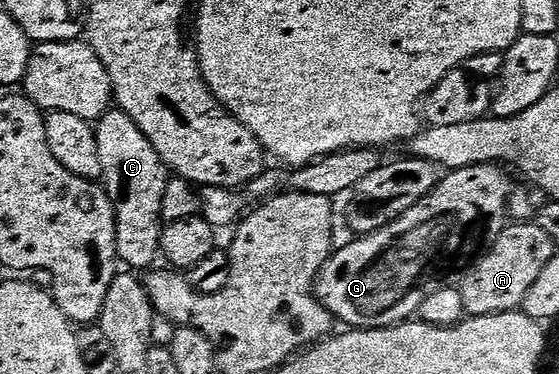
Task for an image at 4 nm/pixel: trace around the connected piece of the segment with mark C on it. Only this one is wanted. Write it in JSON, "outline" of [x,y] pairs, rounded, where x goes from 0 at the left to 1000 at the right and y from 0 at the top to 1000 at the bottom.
{"outline":[[[195,294],[170,334],[172,377],[186,447],[184,479],[193,481],[190,503],[204,519],[208,551],[208,671],[213,693],[236,717],[265,722],[288,682],[290,535],[304,479],[302,452],[295,449],[275,390],[247,348],[240,324],[218,297]]]}

